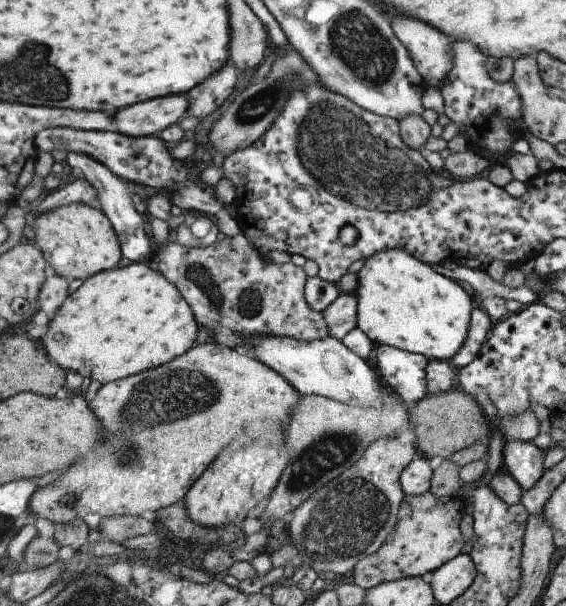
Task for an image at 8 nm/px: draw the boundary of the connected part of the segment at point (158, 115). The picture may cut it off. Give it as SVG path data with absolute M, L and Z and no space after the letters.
M168 96L160 100L148 100L144 104L134 104L114 115L118 133L132 138L152 136L164 128L178 124L190 112L186 96Z

